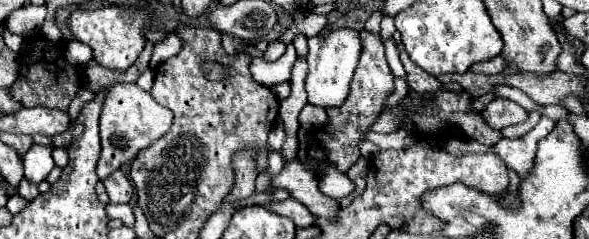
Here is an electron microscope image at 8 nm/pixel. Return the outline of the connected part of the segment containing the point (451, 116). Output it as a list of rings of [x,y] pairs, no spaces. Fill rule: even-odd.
[[[404,50],[400,52],[400,60],[402,60],[402,64],[404,64],[404,68],[408,72],[408,86],[412,88],[412,92],[400,102],[400,106],[384,112],[380,116],[380,120],[376,120],[376,124],[372,126],[374,132],[390,134],[390,132],[396,132],[400,128],[406,128],[406,130],[416,130],[416,132],[422,132],[422,134],[436,134],[438,130],[456,124],[470,140],[476,140],[476,142],[486,144],[486,146],[494,146],[502,138],[502,132],[496,130],[496,128],[488,128],[488,124],[484,124],[482,112],[476,112],[472,108],[474,96],[468,90],[446,92],[442,88],[442,84],[434,76],[428,76],[422,68],[418,68],[418,64],[412,64],[408,52],[404,52]],[[424,92],[432,92],[434,100],[430,100],[430,102],[420,100],[420,94],[424,94]],[[402,106],[406,106],[406,110],[402,110]]]

